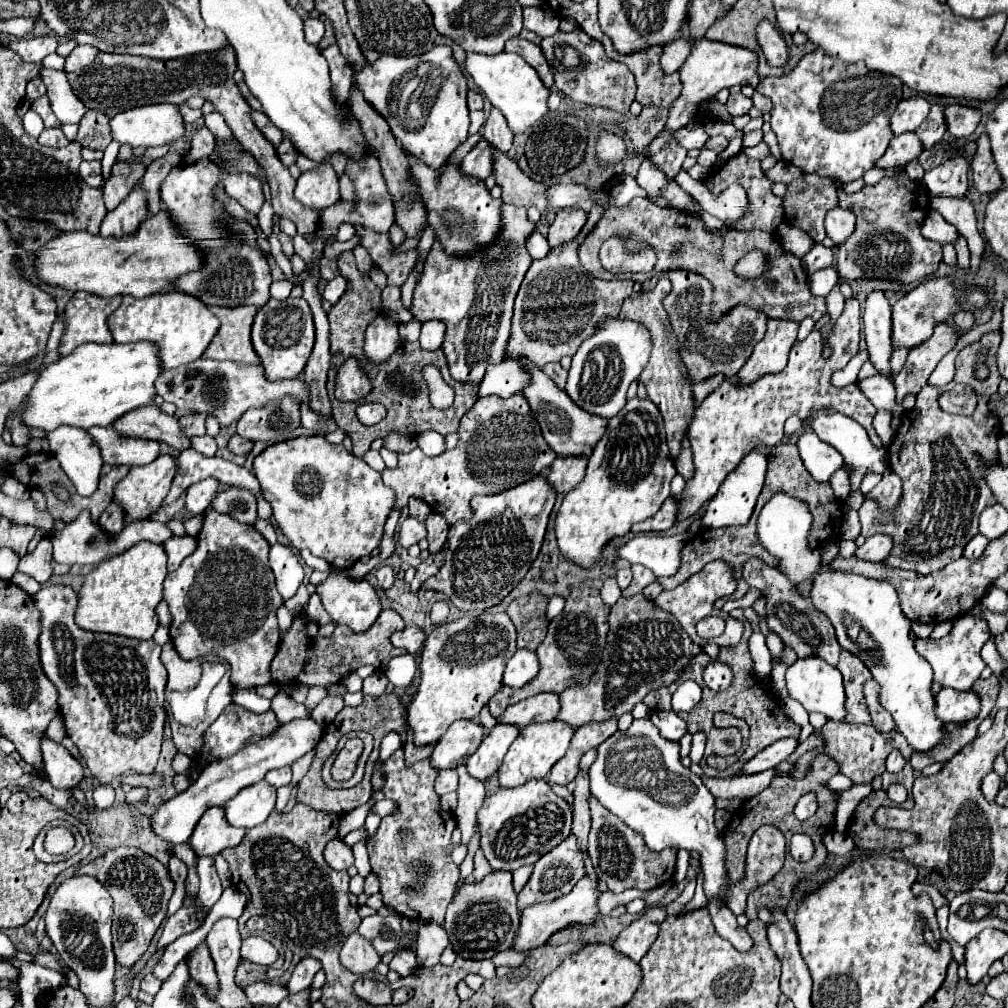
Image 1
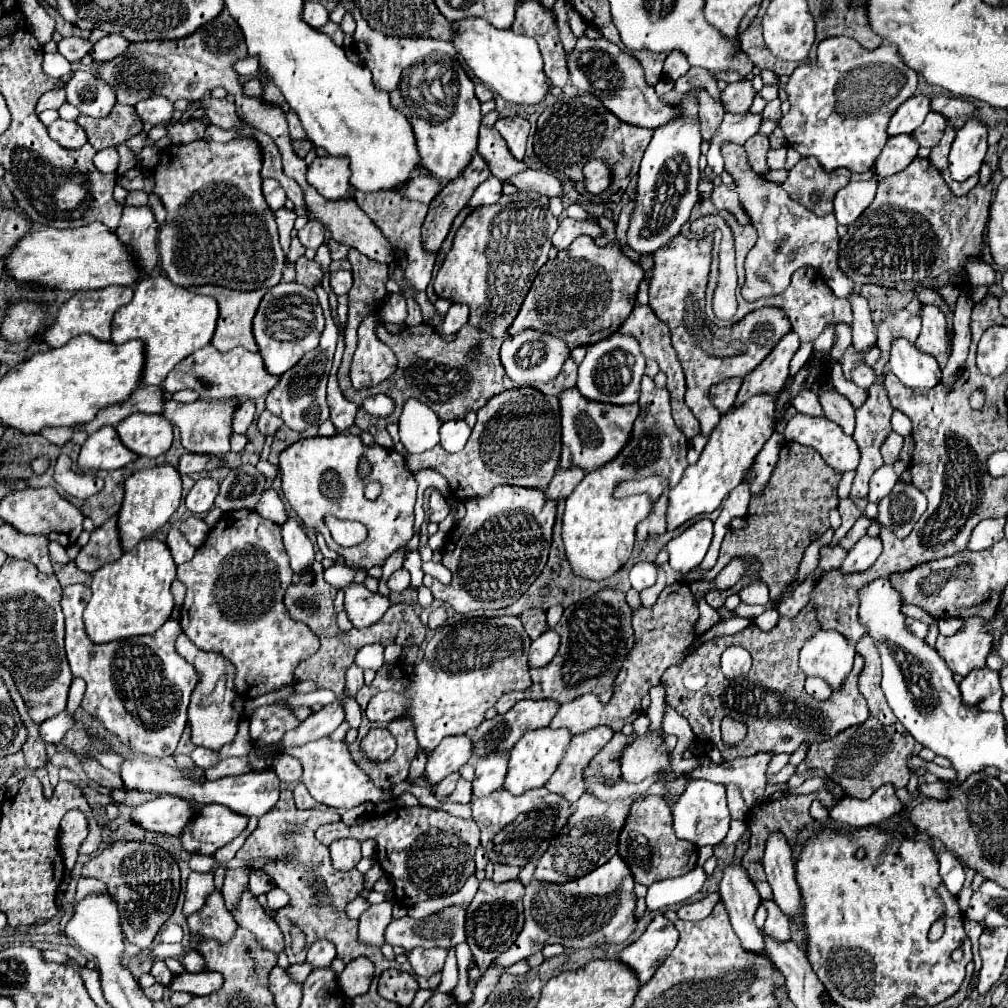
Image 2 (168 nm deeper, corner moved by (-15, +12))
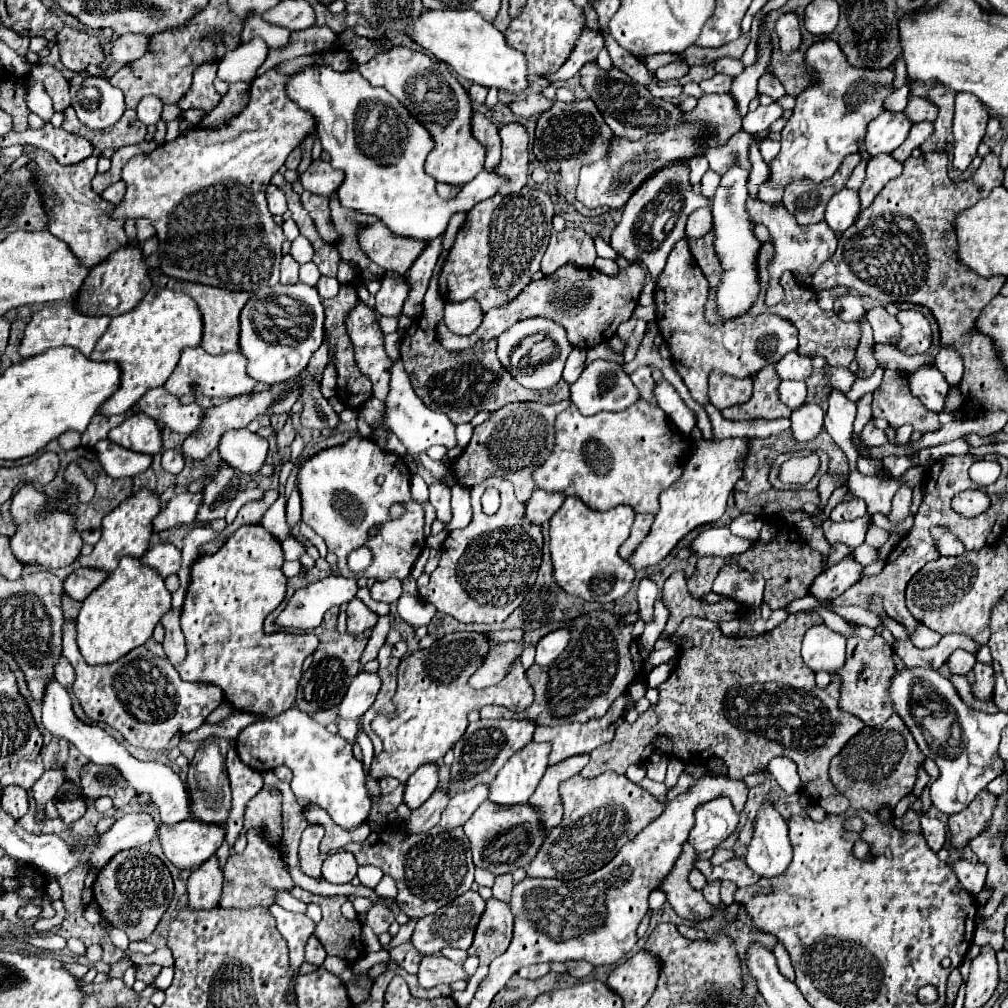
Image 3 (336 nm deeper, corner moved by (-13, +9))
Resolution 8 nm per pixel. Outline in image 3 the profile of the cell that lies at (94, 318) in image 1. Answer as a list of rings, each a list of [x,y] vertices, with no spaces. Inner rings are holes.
[[[73,302],[53,304],[53,306],[55,308],[45,306],[41,312],[33,314],[31,322],[25,328],[25,336],[23,336],[21,346],[19,346],[19,356],[21,358],[29,358],[29,356],[41,354],[41,352],[45,352],[45,350],[49,350],[53,346],[71,346],[71,348],[77,348],[81,354],[89,356],[91,350],[95,348],[97,340],[107,330],[109,318],[107,316],[81,316],[75,310],[75,304]]]

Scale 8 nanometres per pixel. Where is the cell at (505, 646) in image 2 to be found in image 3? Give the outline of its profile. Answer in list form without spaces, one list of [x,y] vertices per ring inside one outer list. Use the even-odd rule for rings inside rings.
[[[455,632],[441,636],[433,646],[415,652],[401,660],[399,664],[399,684],[393,696],[393,704],[397,706],[397,718],[377,716],[373,720],[373,730],[383,740],[383,752],[377,754],[371,762],[371,776],[375,780],[381,778],[397,778],[401,784],[423,764],[433,764],[445,756],[447,750],[463,736],[469,720],[467,714],[471,710],[481,710],[487,704],[505,706],[511,712],[521,712],[533,702],[533,688],[525,676],[521,660],[513,664],[509,676],[485,690],[469,688],[469,676],[485,658],[493,644],[479,632]]]

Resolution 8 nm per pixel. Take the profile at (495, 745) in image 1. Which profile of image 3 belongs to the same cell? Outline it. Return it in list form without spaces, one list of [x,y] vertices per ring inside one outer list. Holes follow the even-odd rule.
[[[477,784],[477,788],[471,788],[469,792],[461,792],[453,796],[441,814],[439,826],[449,828],[449,830],[463,826],[475,812],[475,808],[479,808],[479,804],[487,800],[487,794],[489,794],[489,786]]]

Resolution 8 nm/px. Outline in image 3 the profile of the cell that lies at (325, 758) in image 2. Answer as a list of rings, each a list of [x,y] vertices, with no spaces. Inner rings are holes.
[[[289,708],[275,718],[249,724],[237,736],[235,748],[241,762],[257,772],[273,770],[279,764],[291,768],[291,788],[295,796],[327,810],[333,822],[343,830],[353,830],[369,818],[371,800],[365,790],[363,764],[353,756],[353,744],[349,744],[341,736],[327,732],[325,726],[315,722],[299,708]]]

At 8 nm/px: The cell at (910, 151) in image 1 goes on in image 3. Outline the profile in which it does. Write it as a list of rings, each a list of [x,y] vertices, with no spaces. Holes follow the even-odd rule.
[[[881,154],[881,156],[875,156],[867,162],[867,174],[865,174],[865,180],[859,188],[859,202],[861,202],[861,210],[865,210],[873,200],[875,196],[881,192],[881,188],[897,178],[899,174],[903,172],[903,164],[893,160],[889,154]]]

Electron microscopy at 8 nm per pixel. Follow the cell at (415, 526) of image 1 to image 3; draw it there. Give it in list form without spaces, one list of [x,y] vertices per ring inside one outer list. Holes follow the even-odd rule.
[[[441,482],[429,486],[429,502],[437,510],[437,518],[447,524],[451,520],[451,488]]]

